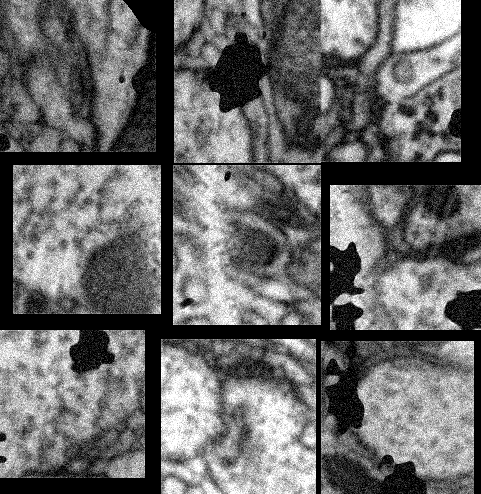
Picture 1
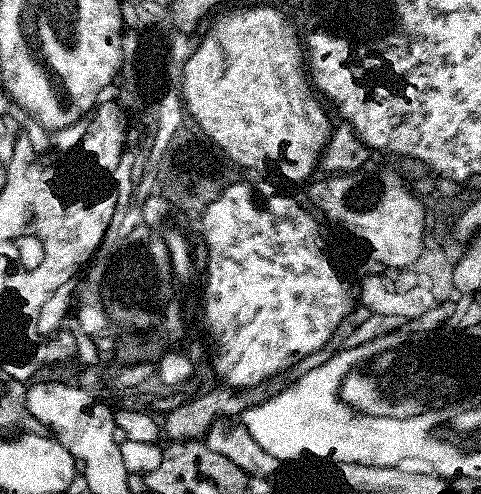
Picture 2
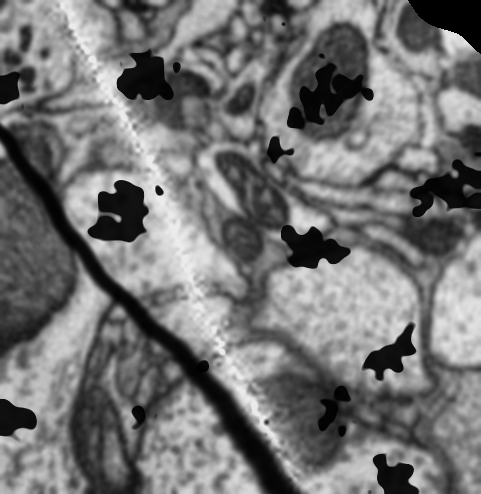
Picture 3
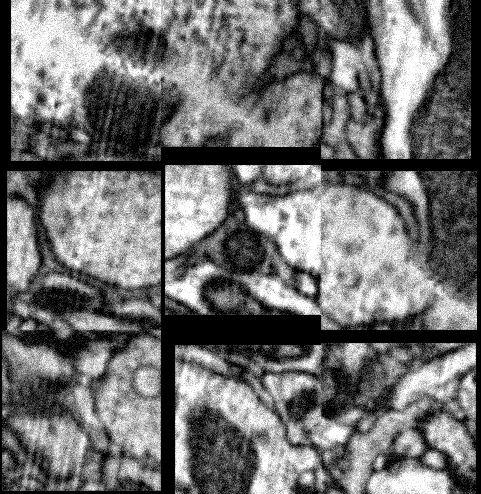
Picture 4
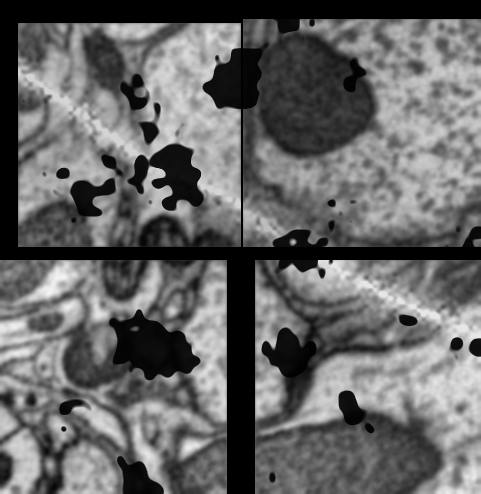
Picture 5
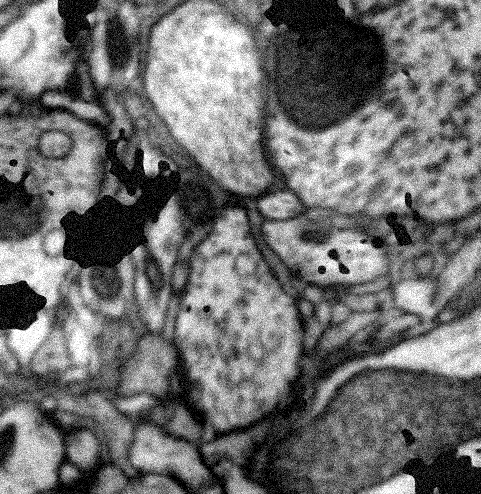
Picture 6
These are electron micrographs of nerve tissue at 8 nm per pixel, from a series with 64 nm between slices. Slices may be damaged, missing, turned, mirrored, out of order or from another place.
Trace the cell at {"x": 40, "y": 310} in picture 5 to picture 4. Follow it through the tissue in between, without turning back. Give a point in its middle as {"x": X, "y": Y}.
{"x": 302, "y": 399}

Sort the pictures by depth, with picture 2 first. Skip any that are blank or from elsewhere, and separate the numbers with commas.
2, 1, 6, 4, 3, 5

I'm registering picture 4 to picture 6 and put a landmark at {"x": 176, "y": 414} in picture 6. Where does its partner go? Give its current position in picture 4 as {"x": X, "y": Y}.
{"x": 412, "y": 354}

